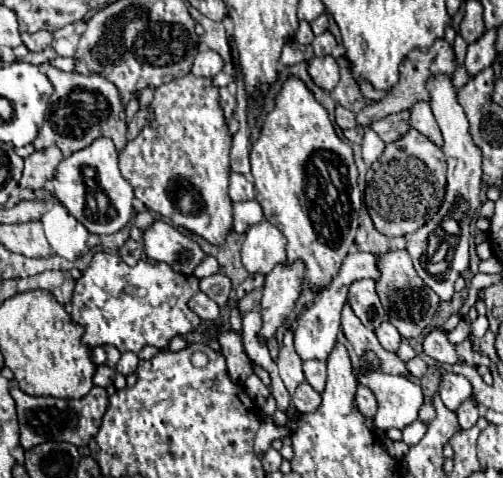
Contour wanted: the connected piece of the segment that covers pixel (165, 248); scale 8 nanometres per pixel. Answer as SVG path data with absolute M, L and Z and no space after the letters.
M162 220L154 222L144 232L144 252L156 262L166 262L178 274L192 274L194 268L206 258L198 242L184 236L172 224Z

